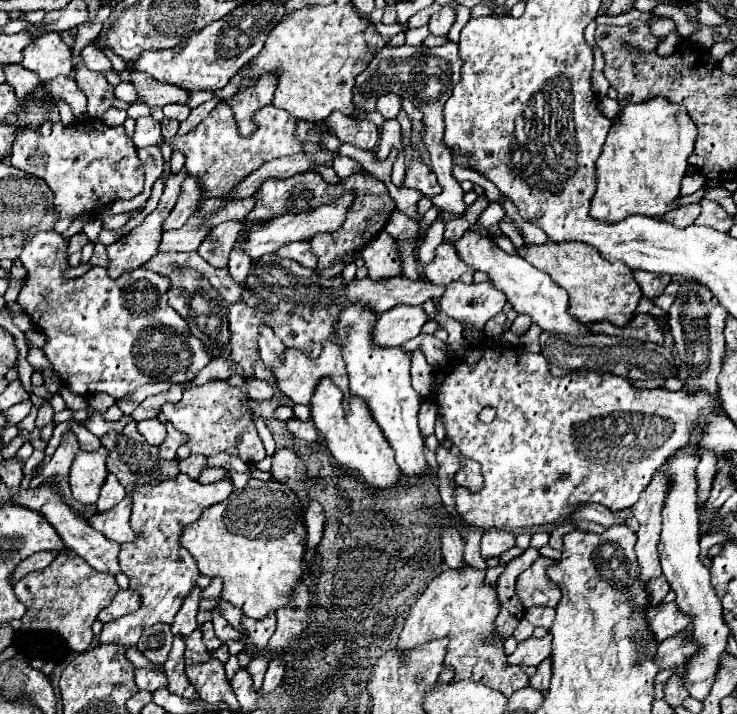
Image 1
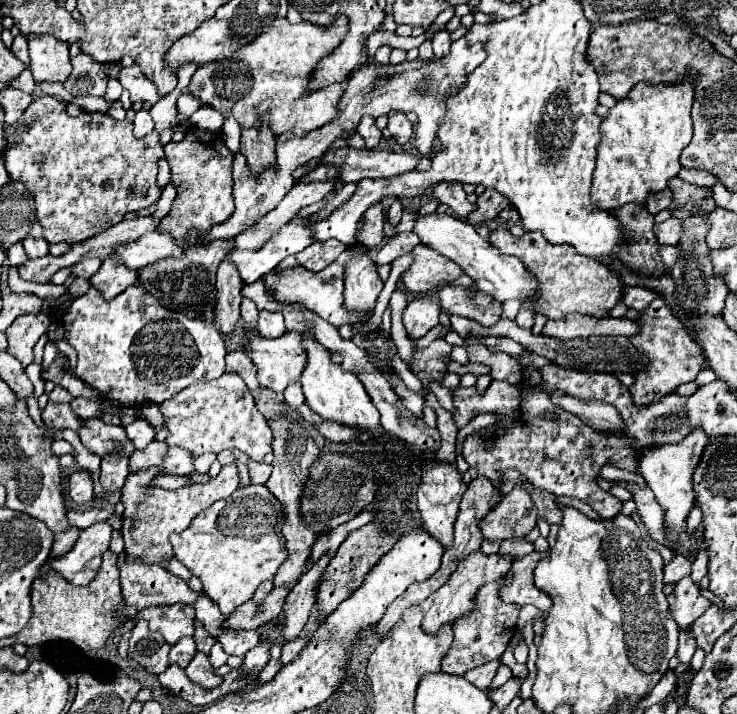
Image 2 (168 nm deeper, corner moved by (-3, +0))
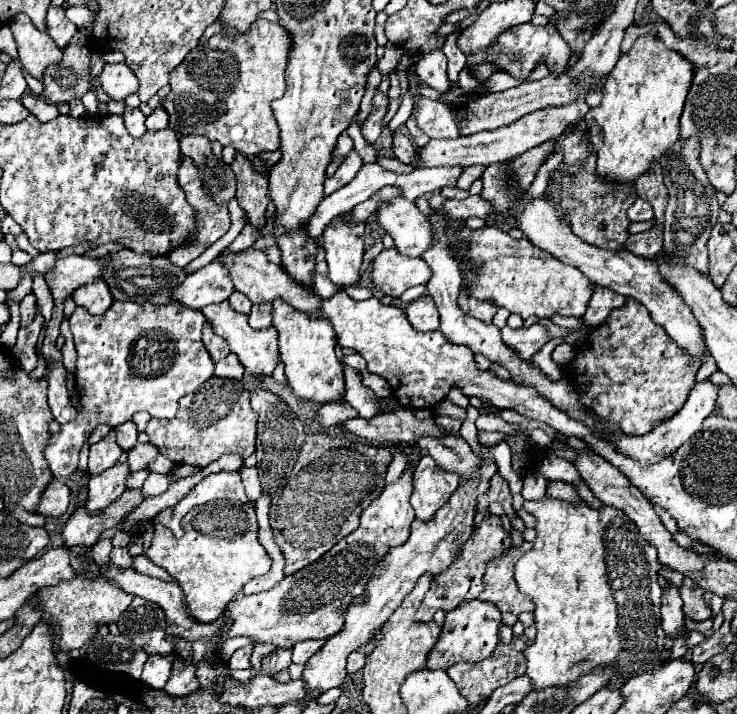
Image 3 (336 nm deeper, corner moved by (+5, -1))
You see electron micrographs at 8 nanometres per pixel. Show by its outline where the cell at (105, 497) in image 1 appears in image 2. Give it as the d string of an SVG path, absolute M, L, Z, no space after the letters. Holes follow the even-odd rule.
M107 454L101 458L101 486L105 490L119 490L127 480L129 458L125 454Z

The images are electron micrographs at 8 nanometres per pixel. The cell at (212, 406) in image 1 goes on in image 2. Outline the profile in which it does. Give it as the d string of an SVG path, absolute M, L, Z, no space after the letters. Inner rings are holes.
M223 374L211 382L195 382L175 398L159 406L163 420L169 430L167 444L185 448L193 458L221 450L241 450L255 462L263 462L263 456L271 452L271 430L265 416L257 410L251 392L237 374Z

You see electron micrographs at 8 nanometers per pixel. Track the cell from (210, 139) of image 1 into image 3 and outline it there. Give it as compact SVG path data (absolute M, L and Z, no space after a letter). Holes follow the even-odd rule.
M183 155L181 157L181 165L179 165L179 171L177 171L177 183L179 187L185 191L185 197L187 197L187 203L193 207L195 211L195 235L191 235L183 245L175 247L169 251L169 259L173 263L179 263L179 265L187 265L191 263L195 257L199 257L209 245L213 245L221 235L227 233L229 225L231 225L231 219L229 219L229 209L227 209L227 203L215 203L215 197L211 195L213 187L205 185L209 179L217 179L217 171L215 167L199 167L193 163L191 157Z

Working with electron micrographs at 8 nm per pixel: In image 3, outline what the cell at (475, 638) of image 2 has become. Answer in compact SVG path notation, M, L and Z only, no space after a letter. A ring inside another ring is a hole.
M463 601L457 609L449 611L445 615L445 625L443 633L437 641L437 645L429 653L429 669L449 669L461 661L467 663L477 663L481 659L487 659L495 645L499 643L499 627L501 627L501 611L495 607L495 603L487 601Z

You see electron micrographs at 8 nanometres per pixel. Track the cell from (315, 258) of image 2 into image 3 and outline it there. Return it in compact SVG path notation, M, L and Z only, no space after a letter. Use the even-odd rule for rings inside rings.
M317 245L317 255L315 255L315 273L313 273L313 287L315 291L319 291L319 295L327 297L333 295L339 287L335 287L335 283L329 281L327 277L327 261L325 261L325 251L323 245Z

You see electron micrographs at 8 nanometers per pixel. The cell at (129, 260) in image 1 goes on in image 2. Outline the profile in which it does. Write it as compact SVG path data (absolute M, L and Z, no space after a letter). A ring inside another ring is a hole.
M113 256L105 258L99 272L89 278L89 284L97 288L107 300L115 298L117 294L121 294L125 288L129 288L135 282L137 282L137 272L125 266L119 266Z

